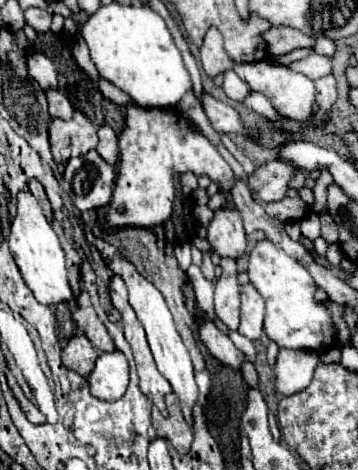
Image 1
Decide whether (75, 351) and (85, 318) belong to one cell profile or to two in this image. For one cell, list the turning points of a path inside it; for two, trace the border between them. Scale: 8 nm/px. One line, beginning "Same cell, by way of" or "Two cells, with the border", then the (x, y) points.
Two cells, with the border (74, 328), (84, 332), (90, 339), (92, 346), (98, 348), (103, 353)

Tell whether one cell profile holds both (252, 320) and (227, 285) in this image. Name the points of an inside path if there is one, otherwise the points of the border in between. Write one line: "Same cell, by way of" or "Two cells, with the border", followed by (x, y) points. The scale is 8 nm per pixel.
Two cells, with the border (238, 331), (238, 328), (240, 327), (241, 308), (239, 287), (241, 285)

